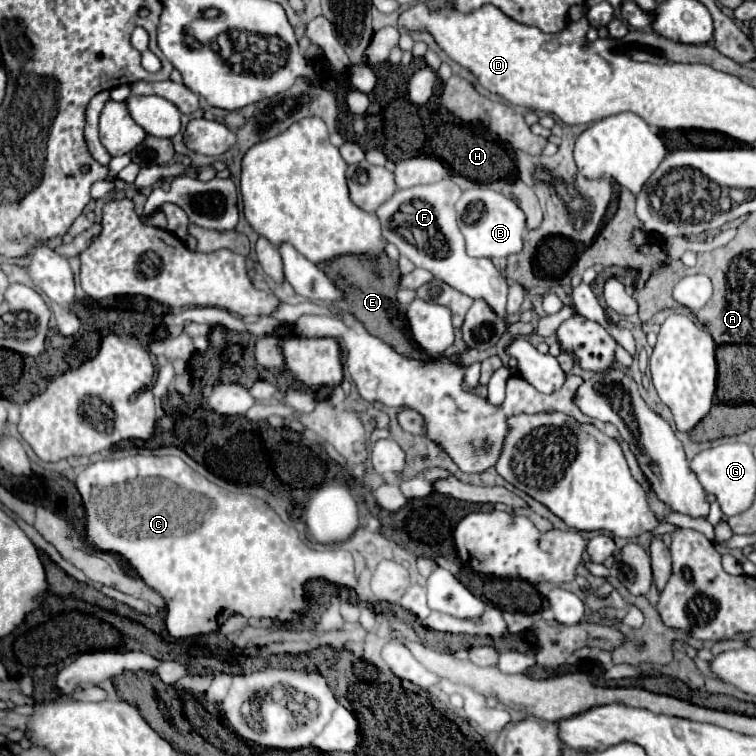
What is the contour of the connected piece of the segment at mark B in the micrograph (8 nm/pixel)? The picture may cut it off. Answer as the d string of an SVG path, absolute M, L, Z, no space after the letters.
M475 185L463 191L461 199L455 205L457 223L467 243L467 253L471 257L509 257L523 249L523 233L525 233L525 213L523 209L503 193L491 191L485 185Z

